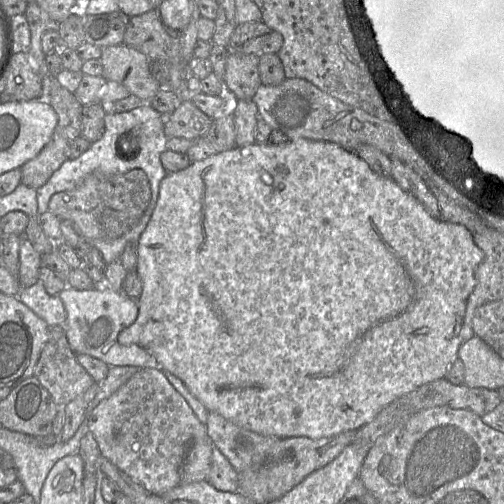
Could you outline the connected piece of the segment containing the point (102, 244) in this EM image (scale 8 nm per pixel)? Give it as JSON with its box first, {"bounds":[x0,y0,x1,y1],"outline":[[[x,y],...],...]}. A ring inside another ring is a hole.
{"bounds":[37,103,167,264],"outline":[[[143,103],[140,107],[129,112],[108,112],[105,115],[103,136],[98,141],[91,143],[89,149],[78,158],[66,159],[49,180],[37,189],[38,215],[40,216],[49,211],[49,201],[53,194],[74,189],[91,174],[115,175],[126,173],[131,169],[142,170],[146,174],[150,185],[150,200],[136,225],[114,240],[90,240],[90,244],[100,251],[106,264],[110,264],[116,259],[121,259],[126,244],[130,241],[139,241],[142,232],[145,230],[158,199],[161,180],[167,174],[160,160],[161,153],[167,149],[167,136],[164,128],[165,116],[152,108],[149,103]],[[127,134],[130,134],[129,138],[131,139],[125,136]],[[124,143],[131,144],[131,147],[127,147],[124,151],[124,154],[128,154],[127,158],[120,156],[121,147]]]}

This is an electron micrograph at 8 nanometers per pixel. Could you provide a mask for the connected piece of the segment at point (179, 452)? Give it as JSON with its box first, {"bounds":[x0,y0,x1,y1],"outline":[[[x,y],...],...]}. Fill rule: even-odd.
{"bounds":[86,365,207,496],"outline":[[[151,365],[139,369],[109,398],[88,411],[86,426],[98,444],[100,453],[145,490],[161,496],[181,482],[181,468],[192,441],[207,434],[206,425],[195,416],[187,401],[168,381],[162,368]]]}

